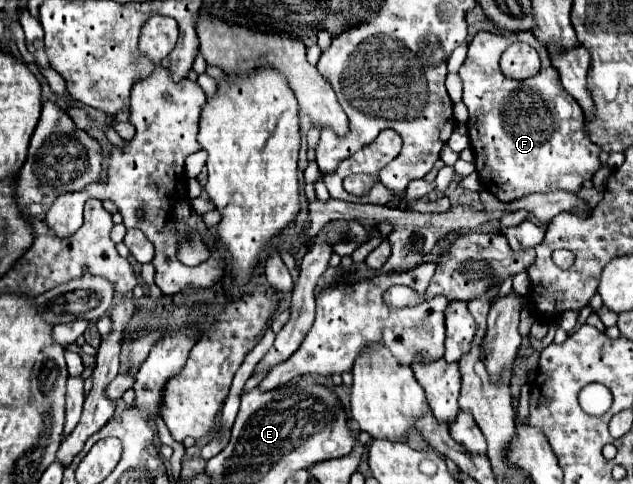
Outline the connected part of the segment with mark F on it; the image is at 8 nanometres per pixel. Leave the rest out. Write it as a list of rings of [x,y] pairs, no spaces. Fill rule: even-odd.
[[[480,31],[474,41],[468,45],[468,57],[460,67],[460,79],[464,83],[464,97],[470,117],[466,121],[468,127],[468,139],[470,147],[476,157],[476,171],[482,181],[482,185],[500,201],[510,203],[514,199],[522,199],[532,193],[542,191],[578,191],[586,179],[590,179],[600,169],[600,147],[590,143],[590,139],[584,133],[584,111],[572,99],[560,79],[558,71],[552,67],[548,59],[548,51],[530,31],[510,33],[510,35],[496,35],[488,31]],[[514,41],[524,41],[532,45],[542,61],[540,73],[536,77],[528,77],[524,81],[510,79],[500,69],[500,55],[510,47]]]

